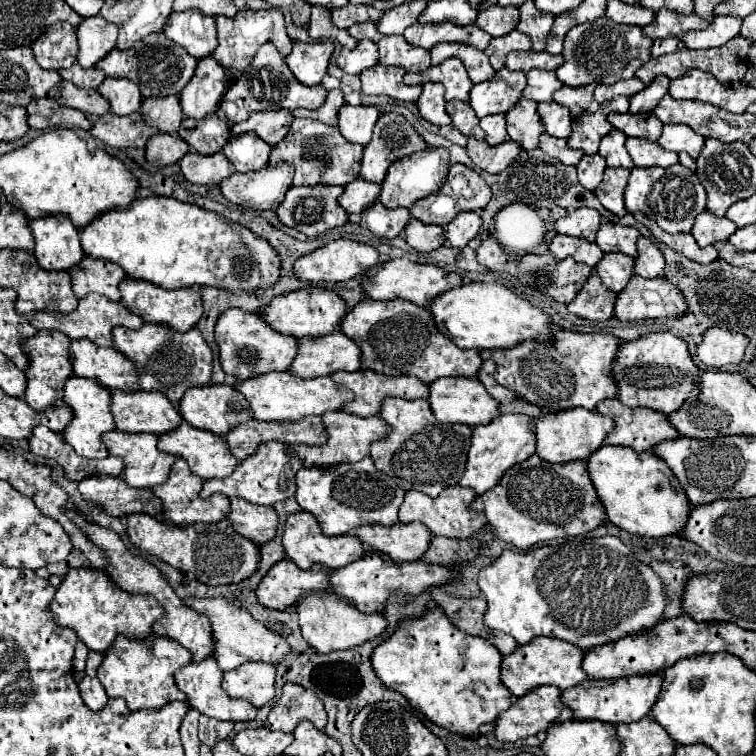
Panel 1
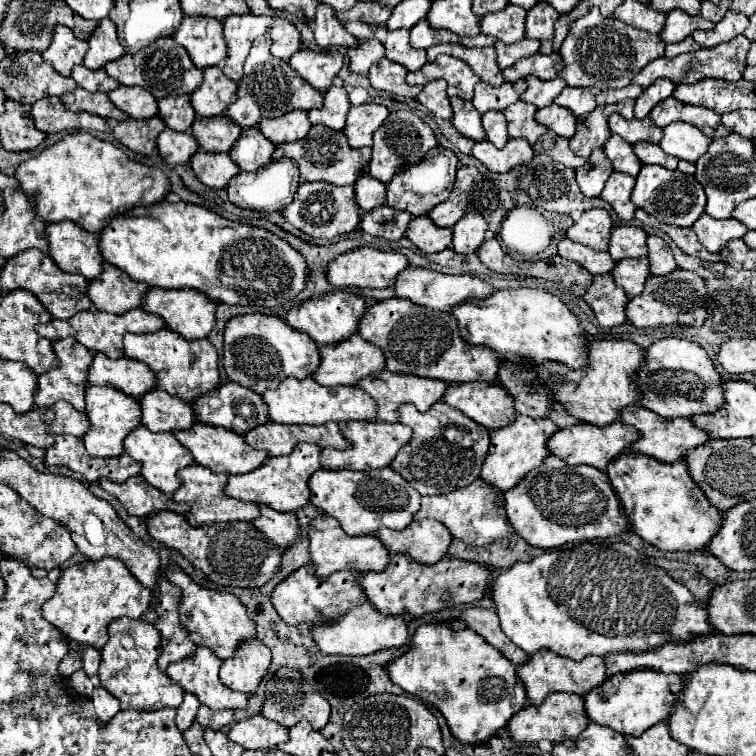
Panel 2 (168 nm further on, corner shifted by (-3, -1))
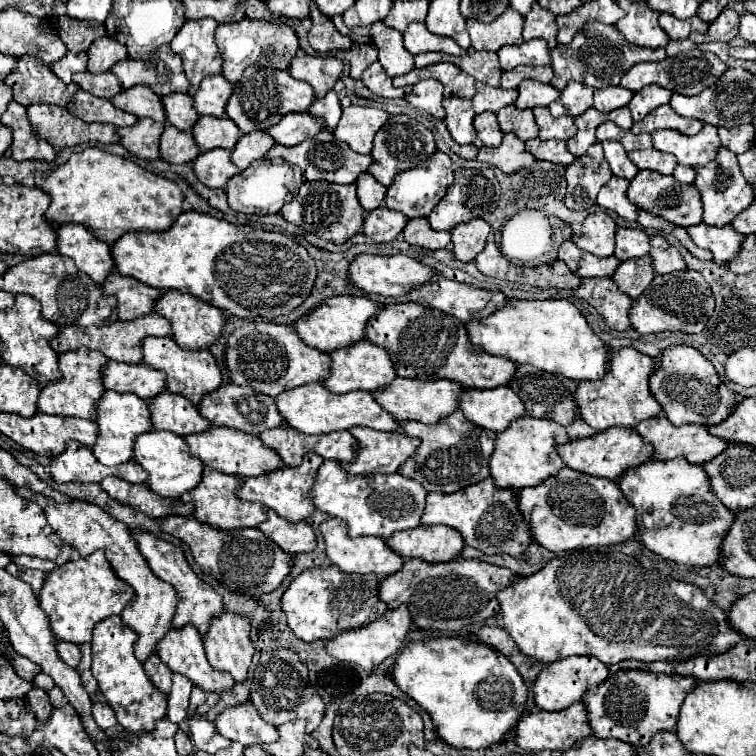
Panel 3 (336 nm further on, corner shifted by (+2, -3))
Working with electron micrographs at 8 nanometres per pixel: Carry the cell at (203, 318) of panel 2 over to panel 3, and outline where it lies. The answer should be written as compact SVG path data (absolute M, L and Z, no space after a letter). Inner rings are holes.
M167 290L163 292L157 300L155 300L155 306L153 310L167 318L171 322L171 328L173 328L173 338L175 342L183 348L183 350L199 350L199 348L207 348L209 344L213 344L219 334L221 334L221 328L227 320L227 314L221 312L219 308L203 302L203 300L197 300L195 296L191 294L183 294L179 290Z

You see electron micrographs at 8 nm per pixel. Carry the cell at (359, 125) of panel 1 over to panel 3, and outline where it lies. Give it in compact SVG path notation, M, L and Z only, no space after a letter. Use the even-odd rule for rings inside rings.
M347 106L333 134L359 154L369 154L375 132L387 122L389 114L373 106Z

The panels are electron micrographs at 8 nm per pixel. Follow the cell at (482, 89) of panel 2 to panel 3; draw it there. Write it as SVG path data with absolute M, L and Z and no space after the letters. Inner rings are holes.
M475 82L477 94L473 96L473 110L477 114L481 112L499 112L503 106L509 106L517 100L517 90L503 90L503 88L493 88L483 82Z

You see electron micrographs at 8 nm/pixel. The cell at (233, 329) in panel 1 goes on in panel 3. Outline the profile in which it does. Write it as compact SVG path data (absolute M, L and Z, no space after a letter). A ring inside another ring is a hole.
M247 322L227 338L225 346L225 364L231 382L249 386L265 396L277 396L283 390L325 380L329 376L329 362L329 354L307 346L293 326L273 322Z

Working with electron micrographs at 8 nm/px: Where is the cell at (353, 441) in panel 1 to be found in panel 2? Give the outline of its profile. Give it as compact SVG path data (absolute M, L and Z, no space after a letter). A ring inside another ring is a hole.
M342 422L340 424L342 434L350 440L350 448L348 450L334 450L334 448L324 448L322 450L322 468L326 470L340 470L350 466L348 470L374 470L374 468L386 468L390 466L390 462L394 460L394 456L398 454L398 450L410 442L412 438L412 428L396 422L396 424L388 424L388 422Z

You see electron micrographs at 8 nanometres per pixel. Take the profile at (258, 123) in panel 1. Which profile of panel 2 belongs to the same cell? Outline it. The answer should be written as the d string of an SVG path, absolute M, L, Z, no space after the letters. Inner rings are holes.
M294 110L280 118L274 118L274 120L262 120L258 124L258 128L270 142L284 144L284 142L296 142L296 140L304 138L308 134L308 130L312 128L312 122L308 120L306 112Z

